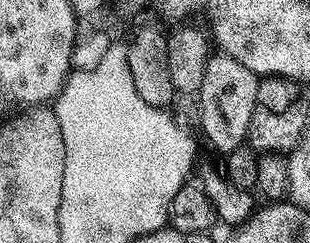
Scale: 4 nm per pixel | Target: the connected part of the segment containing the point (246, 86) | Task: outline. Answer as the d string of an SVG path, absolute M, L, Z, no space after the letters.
M225 54L211 55L204 70L204 82L196 93L198 116L202 119L202 132L206 140L222 154L243 147L248 140L248 126L252 122L252 110L256 110L256 90L259 77L244 62Z

